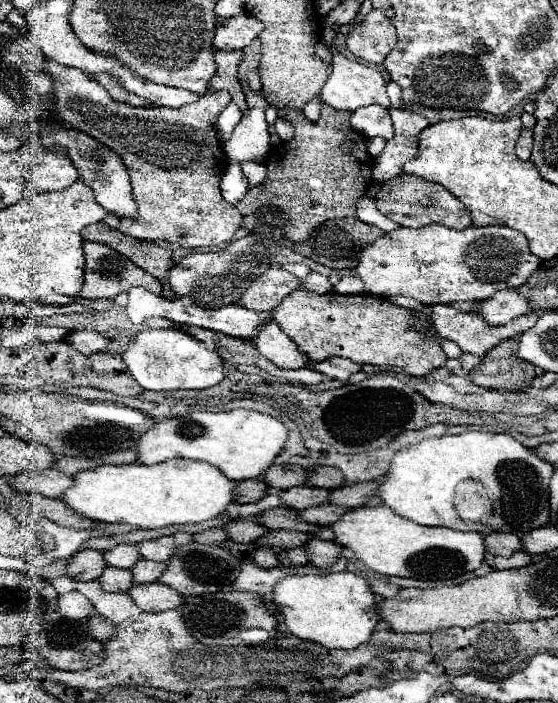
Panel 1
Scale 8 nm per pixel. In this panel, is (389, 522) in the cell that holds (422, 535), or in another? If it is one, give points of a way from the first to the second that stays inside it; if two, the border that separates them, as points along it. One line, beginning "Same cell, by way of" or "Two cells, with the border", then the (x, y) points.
Same cell, by way of (407, 535)

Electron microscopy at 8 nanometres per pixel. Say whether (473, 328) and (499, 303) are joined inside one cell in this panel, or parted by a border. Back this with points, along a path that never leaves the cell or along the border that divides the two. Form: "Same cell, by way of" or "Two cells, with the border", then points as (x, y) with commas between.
Two cells, with the border (473, 312), (477, 314), (477, 317), (481, 318), (481, 321), (485, 322), (485, 325), (503, 326), (514, 320), (515, 317), (523, 316), (531, 311)

